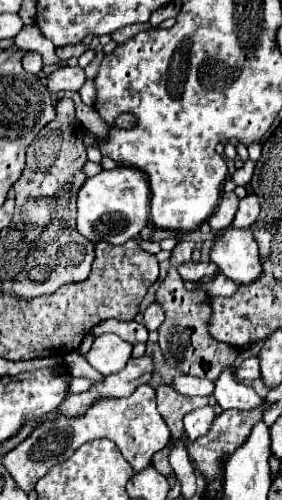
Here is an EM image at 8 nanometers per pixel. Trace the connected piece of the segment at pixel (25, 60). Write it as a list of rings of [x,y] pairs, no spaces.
[[[26,50],[26,54],[22,56],[22,66],[32,72],[32,74],[38,74],[42,70],[42,56],[38,52],[30,52]]]

